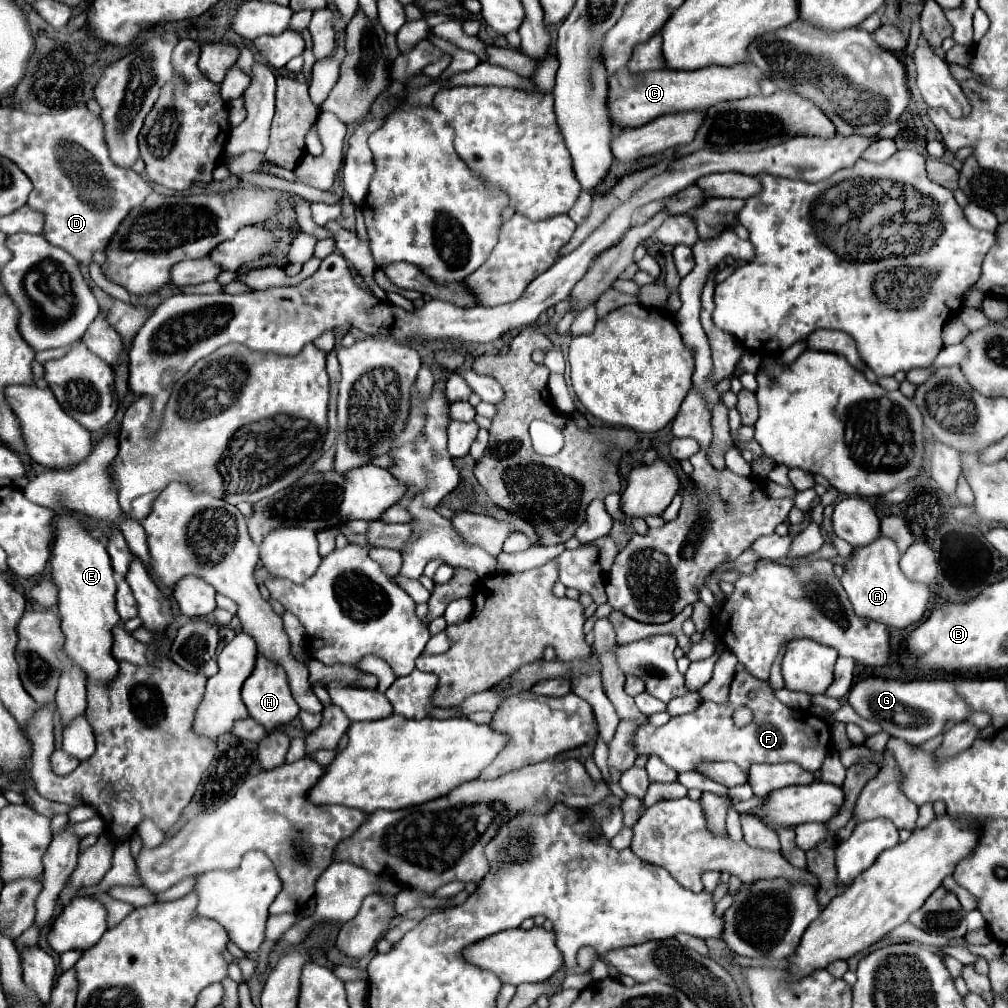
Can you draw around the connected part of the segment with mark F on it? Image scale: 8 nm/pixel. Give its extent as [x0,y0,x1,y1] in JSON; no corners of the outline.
[632,671,830,773]

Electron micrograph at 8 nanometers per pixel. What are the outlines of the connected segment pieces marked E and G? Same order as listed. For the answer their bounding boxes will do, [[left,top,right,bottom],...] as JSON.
[[50,511,120,685],[848,677,970,745]]

